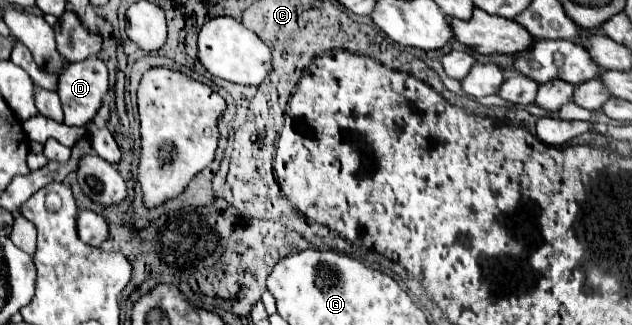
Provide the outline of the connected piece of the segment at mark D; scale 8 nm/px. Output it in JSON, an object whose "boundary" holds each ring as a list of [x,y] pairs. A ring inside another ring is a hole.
{"boundary":[[[90,57],[90,59],[84,59],[82,63],[72,63],[66,71],[62,71],[58,79],[58,95],[64,109],[64,123],[74,127],[84,127],[86,123],[90,123],[92,117],[98,113],[108,91],[110,91],[108,69],[102,59]]]}

